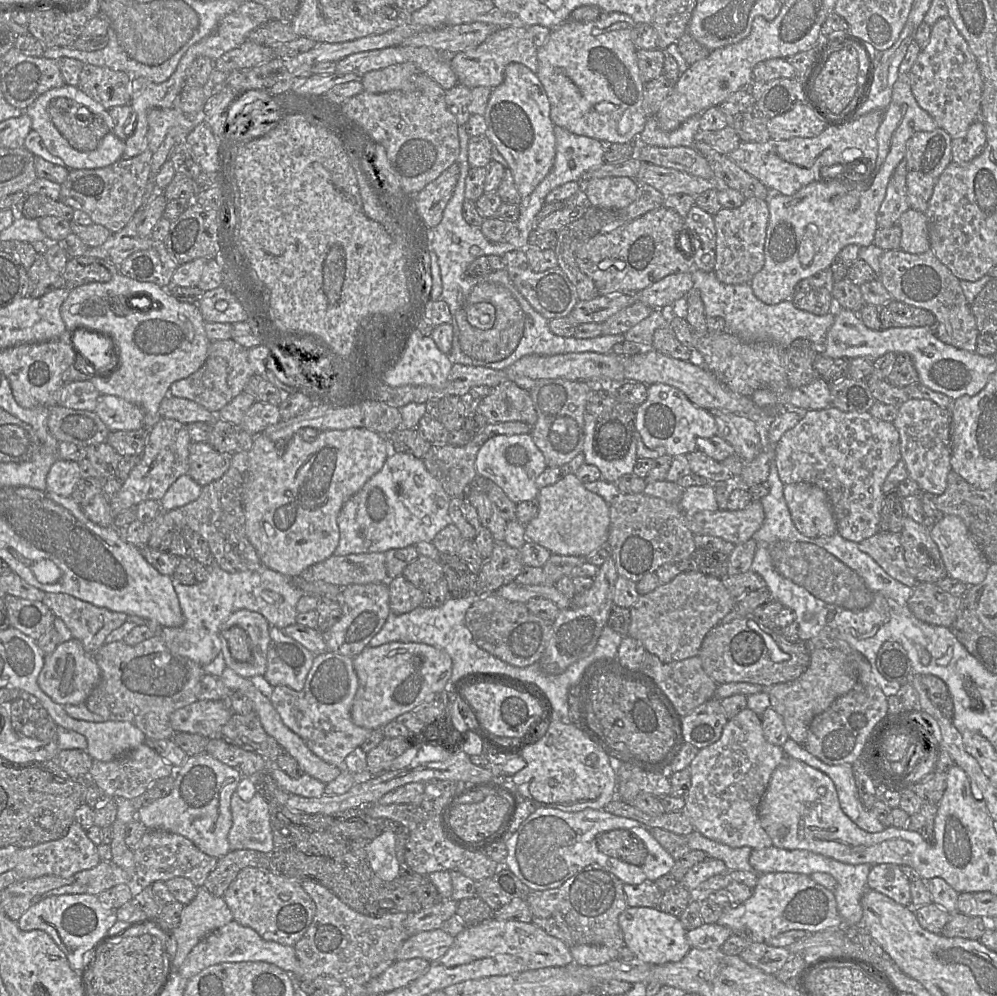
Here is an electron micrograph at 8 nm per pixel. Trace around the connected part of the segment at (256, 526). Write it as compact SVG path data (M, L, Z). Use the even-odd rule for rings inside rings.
M366 428L327 430L319 432L312 441L295 433L285 450L277 450L275 443L262 432L253 435L242 504L246 536L264 566L287 577L297 578L308 567L334 554L340 536L337 517L345 502L382 469L391 452L387 437Z

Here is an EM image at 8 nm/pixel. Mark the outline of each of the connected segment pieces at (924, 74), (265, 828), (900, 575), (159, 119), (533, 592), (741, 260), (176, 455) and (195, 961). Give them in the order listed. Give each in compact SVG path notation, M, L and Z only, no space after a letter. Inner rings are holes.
M949 17L941 18L931 26L930 39L910 69L908 81L919 106L952 138L965 135L970 125L980 118L980 70L967 42Z
M237 790L231 797L232 827L228 834L231 851L255 850L270 853L273 849L273 837L270 825L269 803L258 792L248 802L243 801Z
M879 531L857 544L895 580L912 588L917 584L907 568L900 534Z
M151 108L147 112L148 149L154 153L172 127L183 129L183 139L193 129L199 119L185 116L178 108Z
M511 582L500 587L495 593L512 602L526 604L532 598L546 598L553 601L560 610L571 606L571 599L559 592L555 586L517 585Z
M748 198L734 209L722 207L714 216L716 228L715 275L724 284L750 284L752 278L764 266L764 246L769 223L768 201Z
M161 418L150 430L140 462L124 480L120 491L110 502L113 519L121 512L146 500L160 501L169 487L189 470L189 447L192 443L188 424Z
M235 920L214 930L195 945L177 972L182 977L190 979L207 967L226 962L267 962L295 976L298 980L301 979L301 966L293 946L266 941L252 928L243 926Z

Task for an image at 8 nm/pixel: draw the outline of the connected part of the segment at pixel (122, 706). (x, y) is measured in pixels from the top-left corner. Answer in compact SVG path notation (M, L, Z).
M154 635L134 646L123 640L104 644L95 654L101 678L85 701L88 710L103 717L105 721L126 721L140 729L147 738L172 739L176 733L170 725L170 716L176 710L198 700L205 669L194 661L172 653L160 635Z

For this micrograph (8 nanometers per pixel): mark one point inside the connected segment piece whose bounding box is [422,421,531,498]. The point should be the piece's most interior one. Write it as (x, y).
(454, 467)

